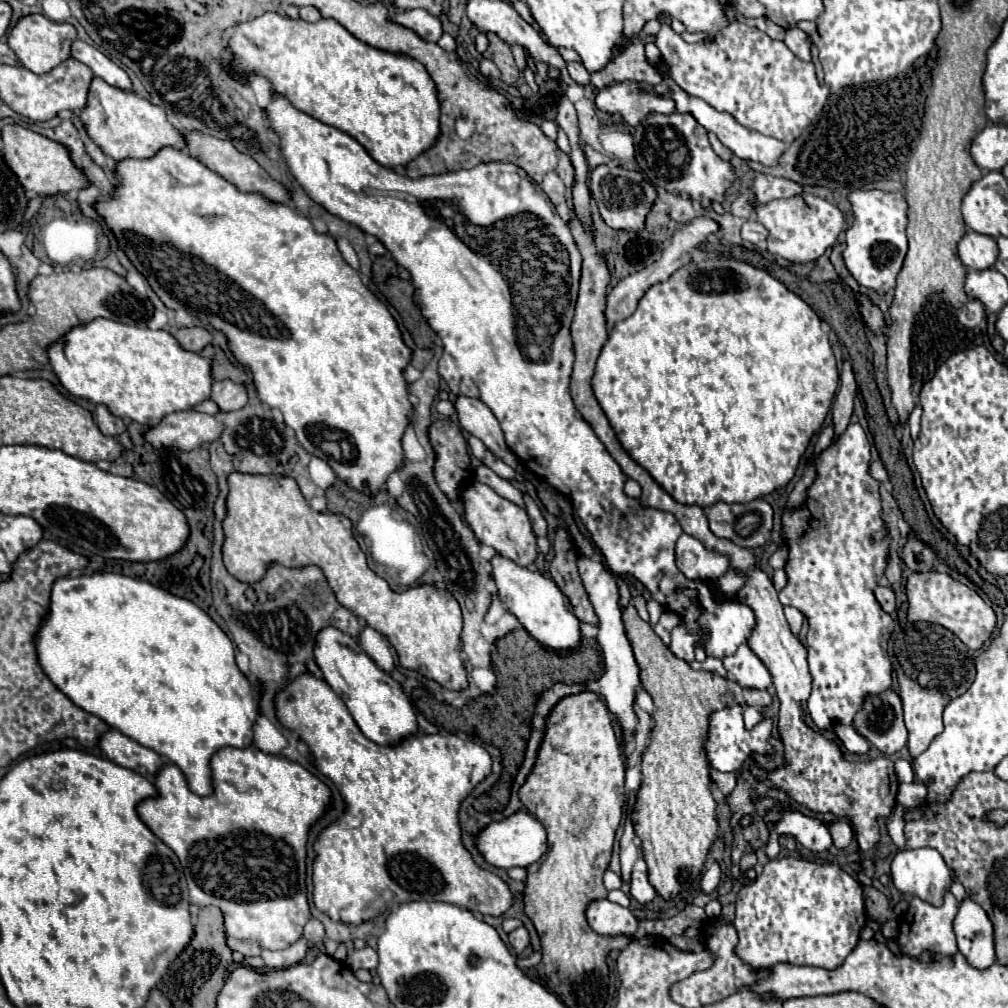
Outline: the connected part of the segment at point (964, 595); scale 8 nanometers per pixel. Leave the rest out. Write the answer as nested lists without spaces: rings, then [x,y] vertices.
[[[914,572],[906,580],[906,596],[908,596],[908,620],[918,622],[926,620],[932,624],[946,626],[952,630],[970,650],[978,650],[992,634],[996,626],[994,610],[966,584],[956,582],[948,574],[940,572]]]

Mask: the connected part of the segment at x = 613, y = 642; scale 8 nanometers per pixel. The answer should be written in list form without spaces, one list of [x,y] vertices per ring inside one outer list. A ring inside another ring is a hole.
[[[580,556],[576,564],[578,564],[578,574],[584,582],[586,594],[590,598],[590,604],[594,606],[594,612],[598,616],[598,638],[596,640],[602,648],[604,664],[606,664],[606,670],[598,680],[600,694],[606,698],[610,712],[620,720],[626,742],[630,742],[634,738],[634,730],[636,730],[636,724],[638,724],[638,718],[632,710],[632,704],[634,704],[634,698],[638,694],[640,678],[638,678],[638,664],[636,664],[634,654],[632,654],[632,646],[630,646],[630,642],[626,638],[626,632],[624,632],[624,622],[622,622],[620,606],[618,606],[616,576],[602,562],[594,562],[586,556]]]

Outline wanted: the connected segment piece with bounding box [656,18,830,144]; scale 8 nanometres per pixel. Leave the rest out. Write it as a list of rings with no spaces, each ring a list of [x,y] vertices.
[[[670,18],[660,20],[664,24],[658,32],[656,46],[664,62],[668,62],[676,84],[716,110],[730,112],[742,126],[790,144],[822,112],[830,94],[828,86],[820,86],[814,64],[796,58],[784,42],[772,40],[758,28],[732,22],[714,42],[686,44],[670,28]]]

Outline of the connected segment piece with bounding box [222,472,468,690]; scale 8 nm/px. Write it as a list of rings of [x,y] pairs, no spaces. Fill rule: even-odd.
[[[230,474],[228,478],[230,484],[230,494],[228,494],[228,516],[224,520],[224,532],[226,532],[226,542],[222,546],[224,554],[224,564],[226,570],[240,582],[260,582],[272,562],[282,564],[286,568],[302,568],[302,566],[318,566],[330,588],[336,594],[336,600],[354,612],[358,618],[362,618],[370,628],[380,632],[382,636],[388,638],[388,642],[394,646],[398,654],[398,662],[404,668],[416,670],[422,676],[438,682],[440,686],[448,690],[464,690],[468,688],[468,676],[464,670],[464,662],[460,658],[460,632],[462,632],[462,610],[460,604],[456,602],[454,596],[440,594],[434,586],[418,586],[410,588],[406,592],[392,592],[380,576],[376,576],[368,564],[366,556],[360,550],[354,532],[352,532],[352,522],[344,516],[338,514],[320,514],[310,508],[306,498],[302,496],[298,484],[294,478],[276,478],[276,476],[252,476],[252,474]]]

